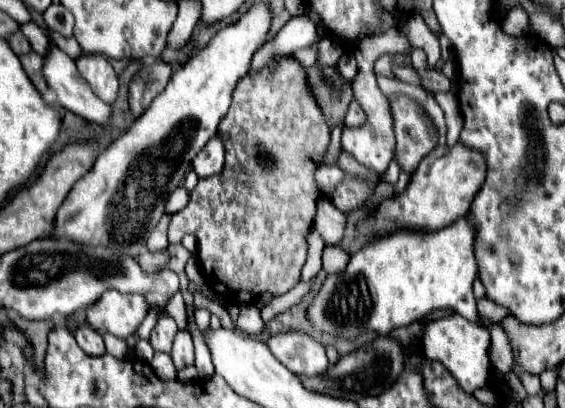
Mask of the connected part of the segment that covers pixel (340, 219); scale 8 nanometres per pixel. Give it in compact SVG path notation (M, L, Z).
M323 196L317 202L317 214L315 214L315 228L323 236L325 244L335 246L343 238L345 228L345 214L335 208L335 204Z

